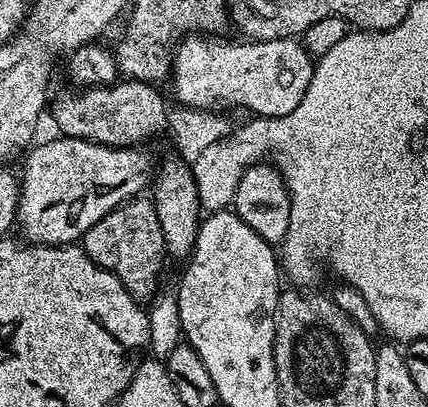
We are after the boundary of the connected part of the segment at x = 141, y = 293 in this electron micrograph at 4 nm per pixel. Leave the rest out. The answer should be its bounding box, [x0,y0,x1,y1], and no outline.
[81,196,168,299]

